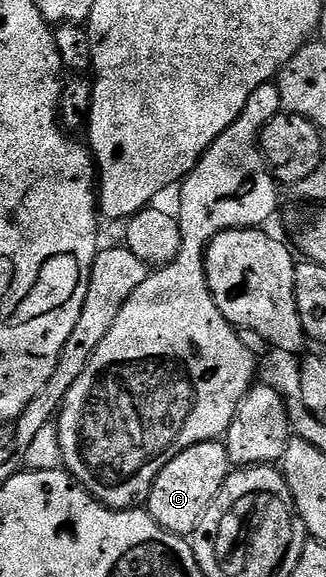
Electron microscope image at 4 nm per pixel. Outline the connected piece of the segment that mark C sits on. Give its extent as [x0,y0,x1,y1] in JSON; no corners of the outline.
[145,440,232,538]

